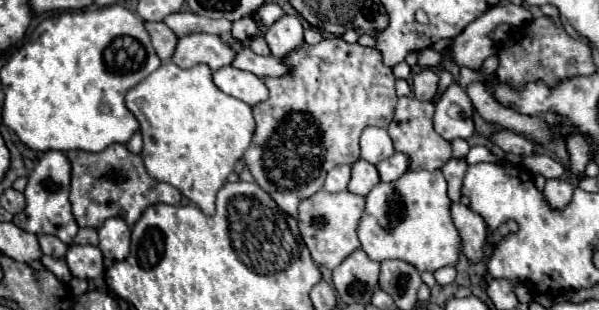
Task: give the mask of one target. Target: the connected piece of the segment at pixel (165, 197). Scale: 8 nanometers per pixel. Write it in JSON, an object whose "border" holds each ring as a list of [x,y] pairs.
{"border":[[[109,145],[99,153],[71,151],[65,153],[71,161],[71,207],[79,227],[99,229],[105,219],[121,217],[129,227],[141,217],[141,213],[155,203],[179,205],[181,193],[169,185],[147,175],[141,155],[133,155],[125,145]]]}

